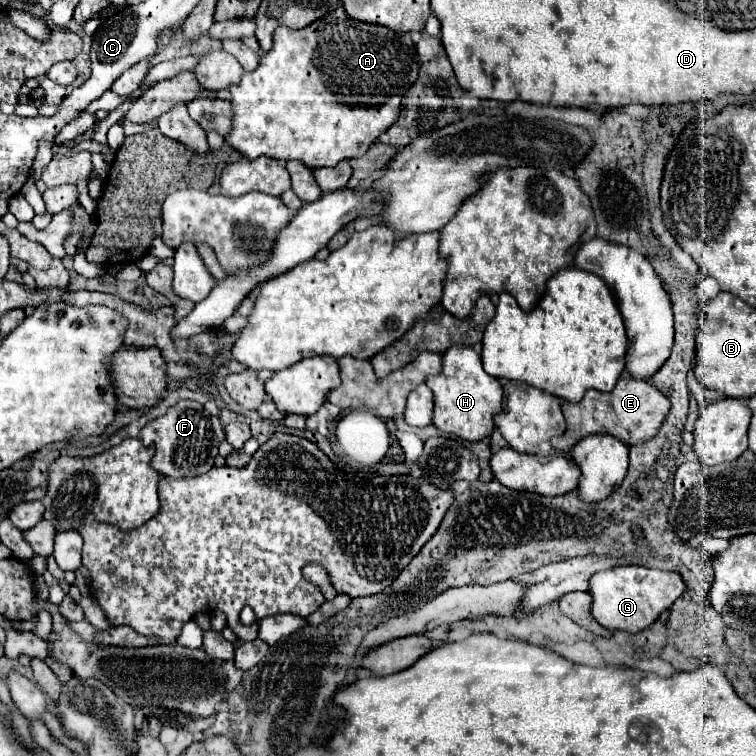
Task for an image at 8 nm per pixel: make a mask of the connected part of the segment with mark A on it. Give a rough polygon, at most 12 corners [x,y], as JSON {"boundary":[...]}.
{"boundary":[[338,6],[278,26],[226,142],[360,158],[418,78],[408,32]]}

